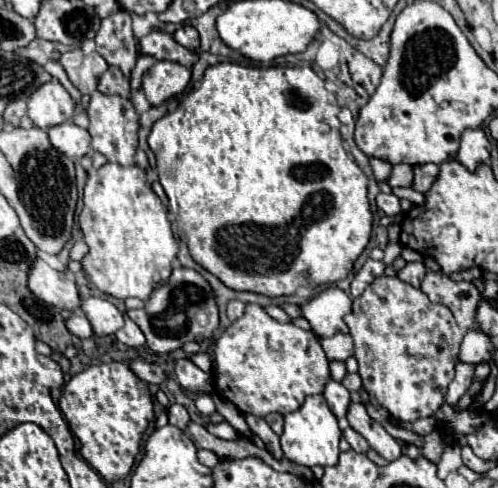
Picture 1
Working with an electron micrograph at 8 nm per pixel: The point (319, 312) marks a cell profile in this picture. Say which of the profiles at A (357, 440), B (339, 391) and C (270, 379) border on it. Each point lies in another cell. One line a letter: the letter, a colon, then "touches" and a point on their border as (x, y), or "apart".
A: apart
B: apart
C: touches (315, 335)

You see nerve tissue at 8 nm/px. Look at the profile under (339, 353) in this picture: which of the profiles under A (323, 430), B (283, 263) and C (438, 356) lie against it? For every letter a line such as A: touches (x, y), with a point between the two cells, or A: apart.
A: apart
B: apart
C: touches (353, 343)

